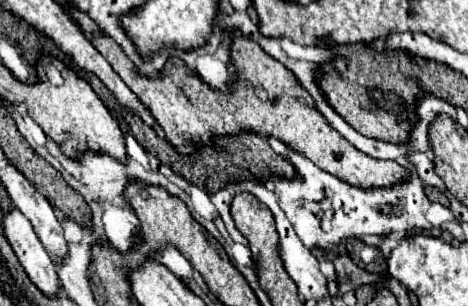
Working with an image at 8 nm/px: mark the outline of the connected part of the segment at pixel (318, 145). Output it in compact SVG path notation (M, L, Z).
M233 33L231 57L237 65L237 81L231 85L229 93L221 93L209 87L203 79L193 77L179 58L170 58L163 69L162 78L139 75L133 63L127 59L123 49L107 35L93 39L87 35L97 51L113 65L127 87L151 109L157 123L163 127L169 143L183 155L195 153L199 147L207 145L211 137L235 135L235 133L259 133L263 137L275 137L287 143L293 151L311 159L319 169L339 177L341 181L361 187L393 187L409 181L411 173L395 161L373 159L359 149L355 149L343 135L339 135L327 119L315 109L311 95L299 85L297 77L283 67L279 61L269 57L257 43L243 39Z

